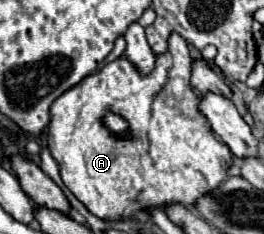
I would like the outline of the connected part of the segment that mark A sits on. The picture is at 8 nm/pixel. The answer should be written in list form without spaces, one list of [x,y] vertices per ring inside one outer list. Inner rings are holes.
[[[171,34],[169,50],[157,56],[153,74],[139,76],[131,62],[117,58],[51,104],[51,122],[47,128],[51,156],[59,164],[65,186],[97,218],[137,218],[137,212],[149,218],[147,210],[167,208],[171,204],[195,208],[199,198],[215,192],[229,178],[227,172],[233,166],[233,154],[229,146],[215,136],[211,126],[207,126],[207,118],[203,118],[199,110],[199,96],[191,86],[191,70],[193,58],[187,42],[179,34]],[[109,110],[127,118],[133,140],[119,140],[109,134],[101,124],[101,116]]]

